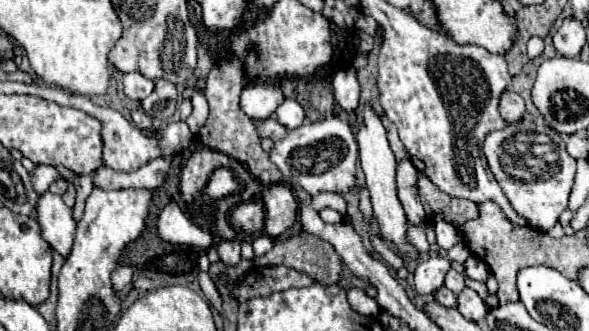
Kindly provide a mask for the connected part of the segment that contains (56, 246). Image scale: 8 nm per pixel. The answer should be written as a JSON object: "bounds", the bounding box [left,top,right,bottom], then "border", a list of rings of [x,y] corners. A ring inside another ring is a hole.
{"bounds":[37,192,77,258],"border":[[[43,192],[37,202],[37,222],[41,224],[43,238],[51,244],[51,248],[67,258],[73,248],[77,228],[73,208],[69,208],[59,194]]]}

